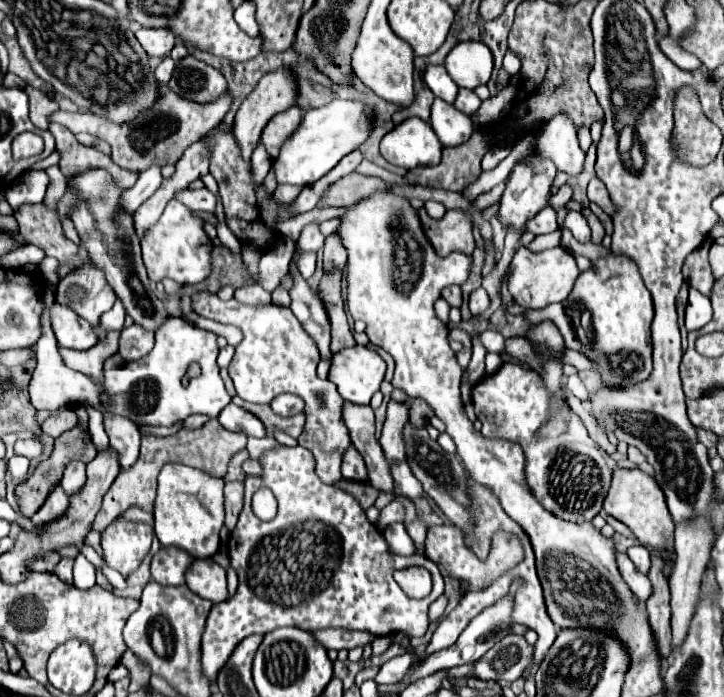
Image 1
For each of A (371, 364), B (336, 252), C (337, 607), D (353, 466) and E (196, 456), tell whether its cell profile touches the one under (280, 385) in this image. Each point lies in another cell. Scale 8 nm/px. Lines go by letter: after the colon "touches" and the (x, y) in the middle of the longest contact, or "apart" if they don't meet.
A: touches (336, 388)
B: apart
C: touches (314, 466)
D: touches (341, 460)
E: apart

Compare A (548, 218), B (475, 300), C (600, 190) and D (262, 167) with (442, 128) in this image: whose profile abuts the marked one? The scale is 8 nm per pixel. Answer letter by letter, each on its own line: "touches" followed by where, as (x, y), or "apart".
A: apart
B: apart
C: apart
D: apart

